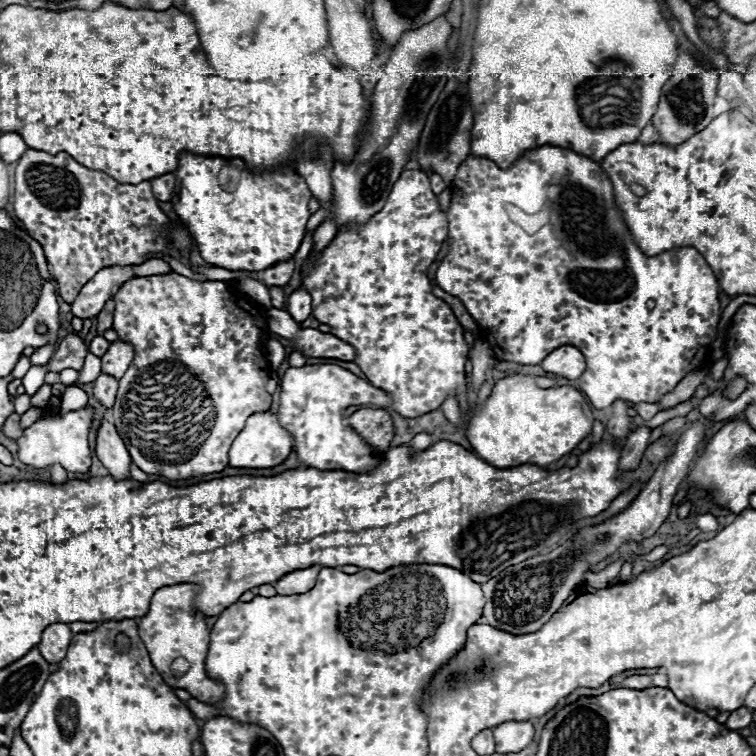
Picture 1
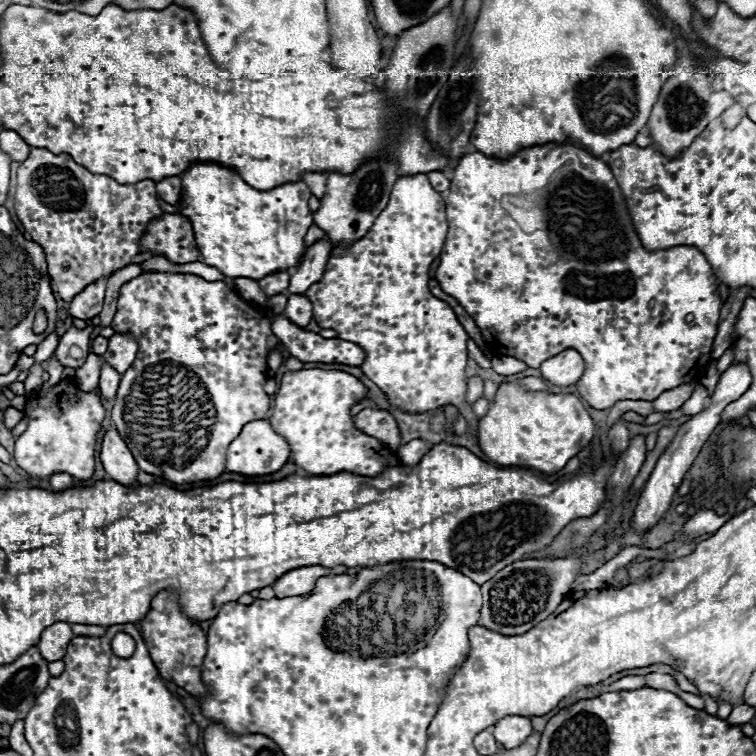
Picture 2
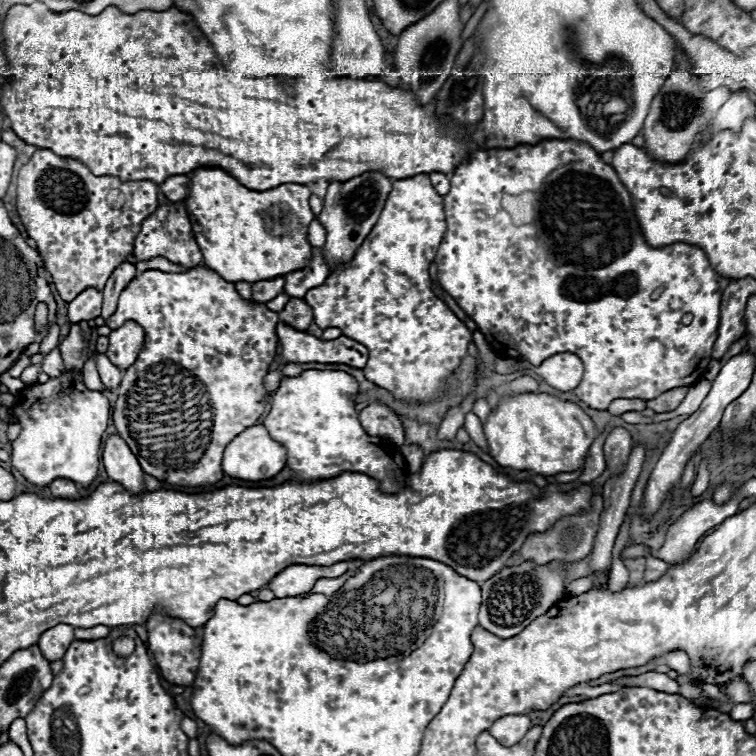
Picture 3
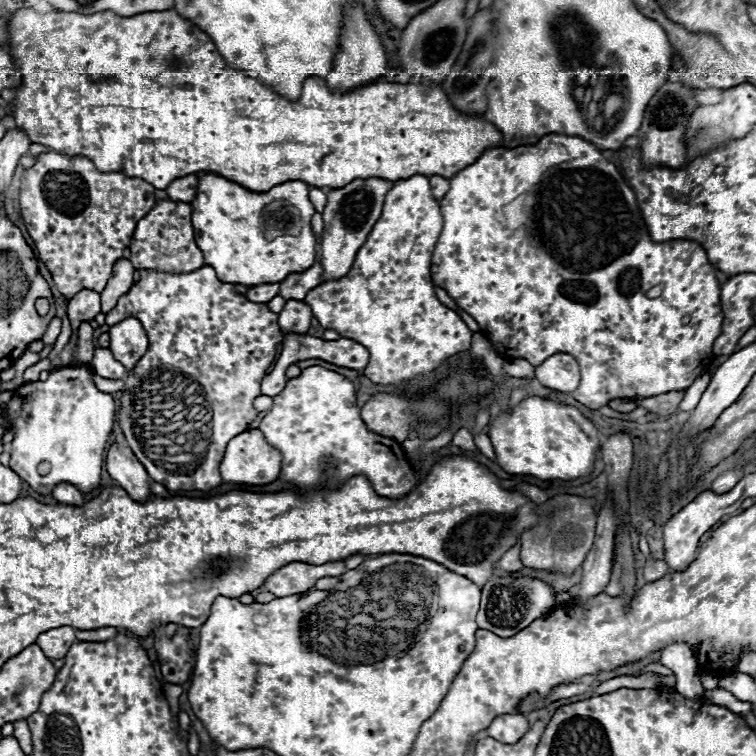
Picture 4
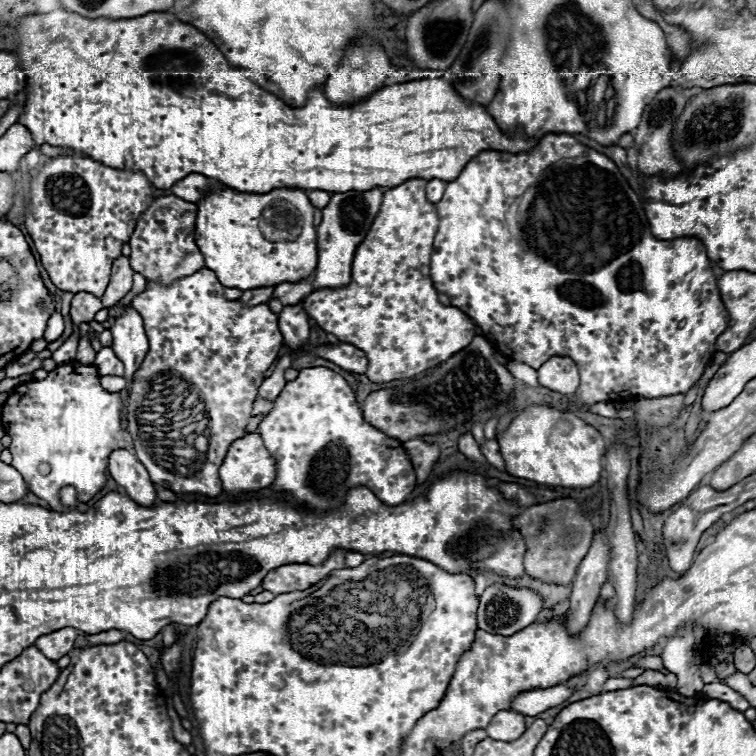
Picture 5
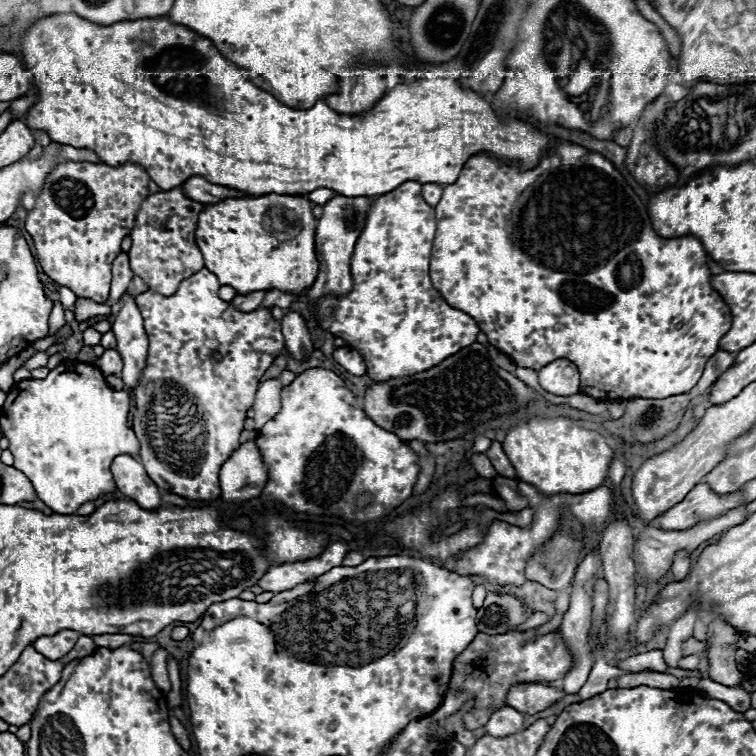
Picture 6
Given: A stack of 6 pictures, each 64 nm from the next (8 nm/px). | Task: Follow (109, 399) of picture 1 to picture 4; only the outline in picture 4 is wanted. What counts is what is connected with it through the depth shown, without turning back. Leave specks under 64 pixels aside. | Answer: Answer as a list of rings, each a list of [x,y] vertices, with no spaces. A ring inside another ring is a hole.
[[[98,348],[94,352],[94,360],[92,360],[92,368],[98,376],[102,378],[124,378],[126,376],[126,368],[114,360],[112,352],[108,348]]]

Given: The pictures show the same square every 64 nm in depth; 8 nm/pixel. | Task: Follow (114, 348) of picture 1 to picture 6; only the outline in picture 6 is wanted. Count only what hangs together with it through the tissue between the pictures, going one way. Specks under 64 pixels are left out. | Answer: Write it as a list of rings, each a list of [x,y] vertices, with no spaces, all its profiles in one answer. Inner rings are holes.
[[[124,294],[120,298],[120,310],[116,314],[112,332],[116,334],[116,342],[118,342],[116,350],[120,350],[120,356],[124,360],[122,380],[126,388],[134,388],[140,382],[142,370],[146,368],[148,336],[142,326],[140,310],[130,294]]]

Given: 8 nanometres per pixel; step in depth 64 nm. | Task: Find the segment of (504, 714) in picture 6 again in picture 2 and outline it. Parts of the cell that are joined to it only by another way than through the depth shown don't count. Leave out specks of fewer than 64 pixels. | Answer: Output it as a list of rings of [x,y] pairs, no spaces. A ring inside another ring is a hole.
[[[504,716],[492,726],[492,734],[502,748],[516,748],[532,734],[532,724],[524,716]]]

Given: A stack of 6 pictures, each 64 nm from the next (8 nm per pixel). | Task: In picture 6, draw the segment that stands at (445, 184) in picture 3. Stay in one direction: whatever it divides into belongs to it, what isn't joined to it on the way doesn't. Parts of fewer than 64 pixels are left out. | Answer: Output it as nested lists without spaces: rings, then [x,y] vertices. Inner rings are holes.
[[[424,184],[422,186],[422,196],[430,206],[436,206],[436,202],[442,196],[442,186],[440,184]]]

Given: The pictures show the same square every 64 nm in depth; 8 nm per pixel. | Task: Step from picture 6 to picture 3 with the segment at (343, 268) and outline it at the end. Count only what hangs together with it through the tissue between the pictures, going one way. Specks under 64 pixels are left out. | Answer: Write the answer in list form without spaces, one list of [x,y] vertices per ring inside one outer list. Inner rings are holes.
[[[366,172],[356,176],[348,182],[330,182],[328,192],[324,196],[324,210],[318,214],[318,220],[326,228],[326,244],[324,244],[324,258],[330,270],[336,270],[342,264],[348,264],[354,258],[354,252],[370,234],[372,226],[376,224],[386,196],[392,190],[392,178],[384,176],[382,172]]]

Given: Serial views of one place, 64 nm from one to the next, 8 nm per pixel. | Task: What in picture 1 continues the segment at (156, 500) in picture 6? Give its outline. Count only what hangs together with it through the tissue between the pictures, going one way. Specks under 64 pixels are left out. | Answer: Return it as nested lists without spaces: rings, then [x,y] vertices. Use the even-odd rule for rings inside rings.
[[[102,422],[98,436],[96,436],[96,456],[108,468],[110,476],[116,480],[130,478],[132,458],[124,446],[124,440],[118,436],[116,428],[110,422]]]

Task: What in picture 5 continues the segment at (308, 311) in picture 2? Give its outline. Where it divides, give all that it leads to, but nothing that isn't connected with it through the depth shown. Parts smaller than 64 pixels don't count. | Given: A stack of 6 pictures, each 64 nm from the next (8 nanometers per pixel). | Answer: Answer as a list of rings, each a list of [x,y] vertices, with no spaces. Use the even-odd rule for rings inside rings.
[[[284,306],[278,318],[280,318],[280,332],[288,348],[300,350],[302,346],[308,344],[310,326],[308,326],[308,314],[302,306]]]

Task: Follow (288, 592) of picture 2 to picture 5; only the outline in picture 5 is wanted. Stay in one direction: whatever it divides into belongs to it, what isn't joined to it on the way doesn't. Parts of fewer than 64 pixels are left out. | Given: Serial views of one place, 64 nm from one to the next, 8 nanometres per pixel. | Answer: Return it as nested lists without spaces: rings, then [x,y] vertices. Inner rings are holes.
[[[334,550],[322,564],[286,564],[280,568],[274,568],[266,574],[262,580],[262,588],[274,594],[292,592],[292,590],[306,590],[308,586],[322,580],[330,570],[344,568],[344,550]]]

